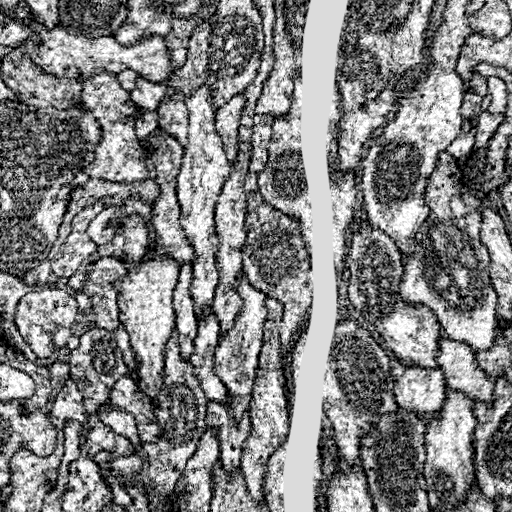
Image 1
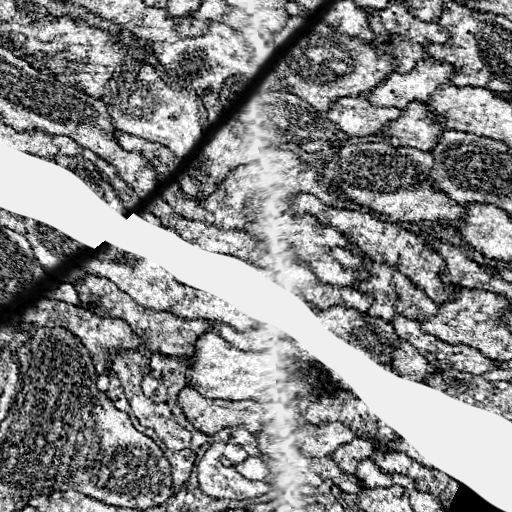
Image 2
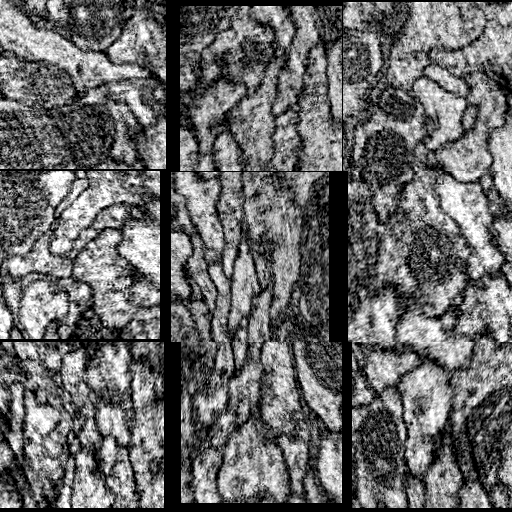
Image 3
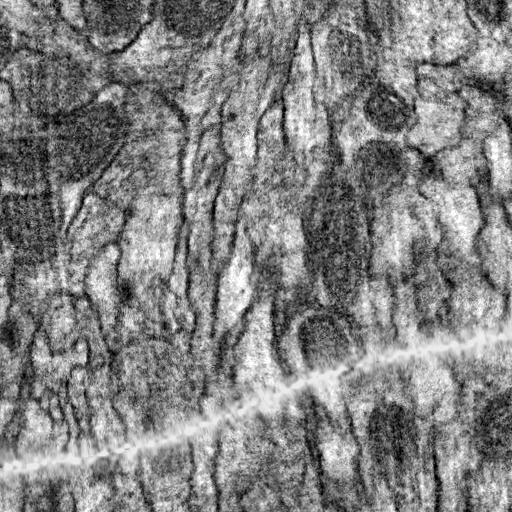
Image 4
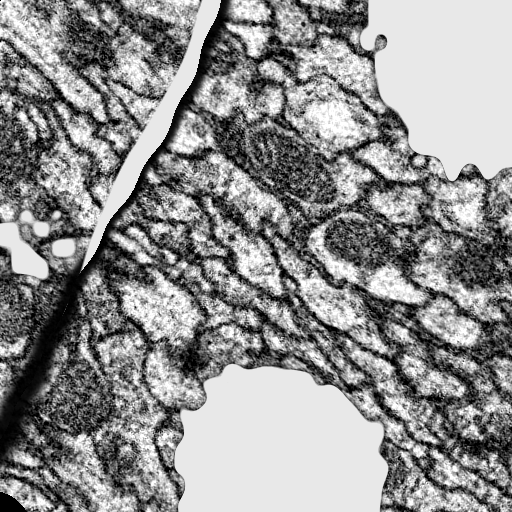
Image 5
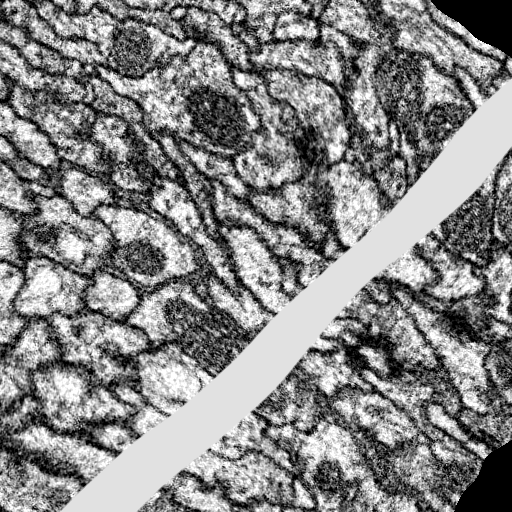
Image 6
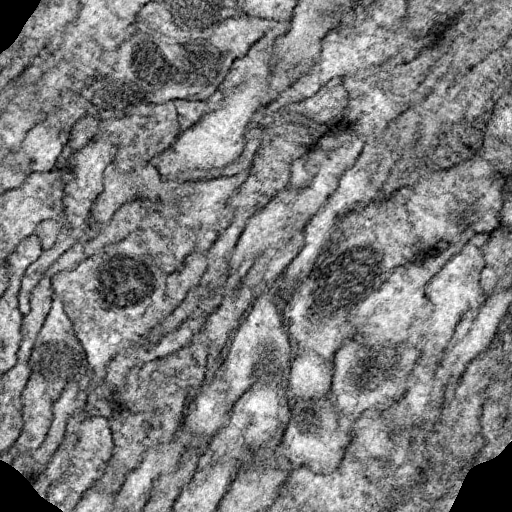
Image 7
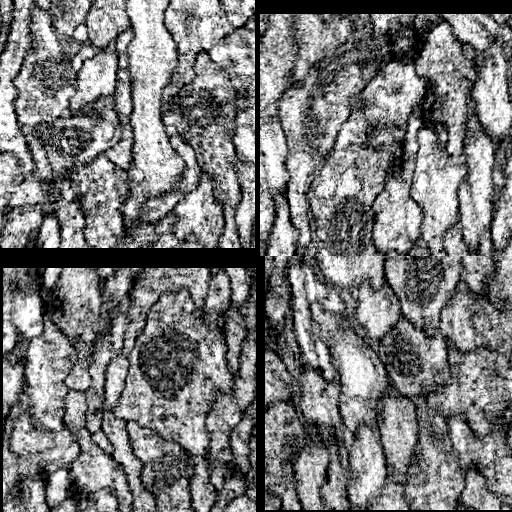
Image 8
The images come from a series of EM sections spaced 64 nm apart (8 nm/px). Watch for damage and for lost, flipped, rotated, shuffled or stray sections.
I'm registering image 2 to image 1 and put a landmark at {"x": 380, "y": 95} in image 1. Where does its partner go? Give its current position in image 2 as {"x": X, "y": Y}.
{"x": 168, "y": 93}

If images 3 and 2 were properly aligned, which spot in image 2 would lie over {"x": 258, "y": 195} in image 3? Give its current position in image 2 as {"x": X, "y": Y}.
{"x": 203, "y": 205}

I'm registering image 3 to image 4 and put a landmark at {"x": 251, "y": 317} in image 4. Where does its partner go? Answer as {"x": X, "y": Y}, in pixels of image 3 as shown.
{"x": 255, "y": 302}

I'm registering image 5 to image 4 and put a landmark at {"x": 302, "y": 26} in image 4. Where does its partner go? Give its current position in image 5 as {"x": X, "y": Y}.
{"x": 114, "y": 88}

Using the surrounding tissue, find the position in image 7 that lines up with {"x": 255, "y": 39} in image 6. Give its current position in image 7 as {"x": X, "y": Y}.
{"x": 61, "y": 227}

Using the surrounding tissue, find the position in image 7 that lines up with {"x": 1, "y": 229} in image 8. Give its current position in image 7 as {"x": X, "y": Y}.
{"x": 50, "y": 97}

